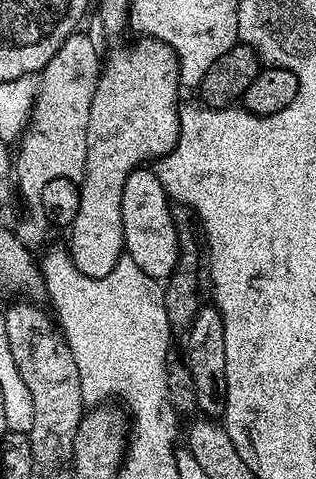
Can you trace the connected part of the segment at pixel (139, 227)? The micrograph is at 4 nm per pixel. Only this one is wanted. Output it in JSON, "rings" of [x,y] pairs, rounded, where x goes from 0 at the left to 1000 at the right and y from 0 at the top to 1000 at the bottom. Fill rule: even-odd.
{"rings":[[[446,347],[421,355],[386,388],[386,472],[392,474],[392,518],[399,532],[424,539],[449,572],[509,589],[528,587],[551,564],[570,528],[563,489],[544,453],[547,428],[532,415],[532,397],[478,349]]]}

